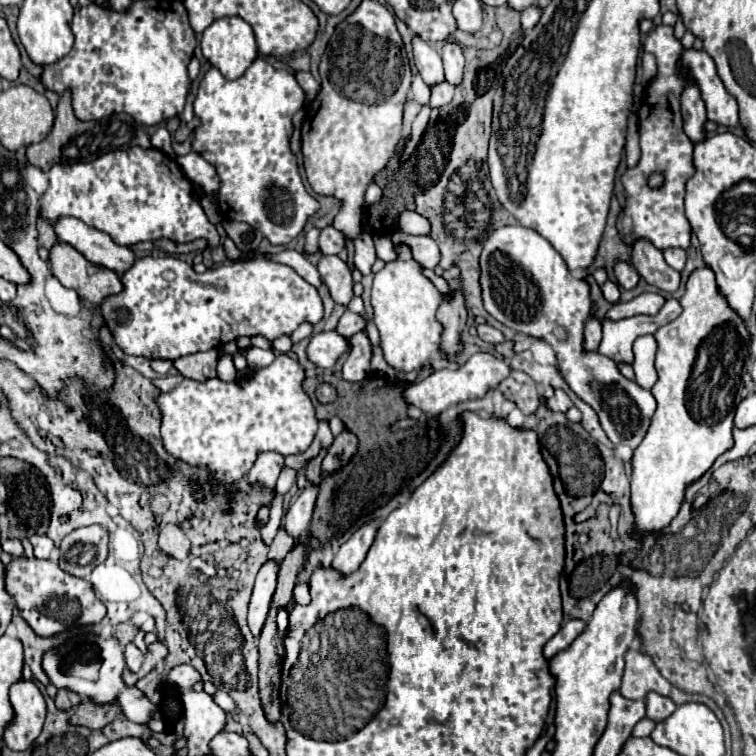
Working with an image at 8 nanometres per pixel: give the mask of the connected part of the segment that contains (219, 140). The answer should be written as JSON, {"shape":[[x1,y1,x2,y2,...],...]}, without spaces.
{"shape":[[258,56,238,80,226,80,218,68,210,68,194,100,194,116,200,118,200,126,192,134,192,150,218,172,222,216,256,226,272,244,292,242,308,216,318,210,318,200,306,192,290,150,292,116,302,108,304,98,292,72,276,70]]}

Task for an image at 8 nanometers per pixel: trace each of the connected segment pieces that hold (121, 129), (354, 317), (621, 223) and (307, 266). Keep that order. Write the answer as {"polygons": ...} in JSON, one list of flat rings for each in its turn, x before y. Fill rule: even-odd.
{"polygons":[[[66,90,64,94,60,94,58,108,56,108,56,122,54,122,52,132,42,142,30,144,26,148,26,156,28,156,30,164,34,164,34,166,42,168,44,172,48,172,54,164,92,162,98,156,104,156,112,150,128,150,132,146,140,146,140,148,150,146,148,132,142,124,138,124,128,114,112,114,112,116,96,120,96,122,82,122,74,116,74,112,72,112,72,94,70,94,70,90]],[[346,310,338,322,338,332,344,336,344,338,352,338,356,332,362,332,366,326,364,322,364,316,362,314,354,314,350,310]],[[656,26,644,38,644,50,656,56,658,74,648,84,642,106,638,108,640,120,640,160,634,168,628,168,622,174,622,184,626,190,626,206,618,214,618,236,626,246,632,246,636,240,650,240,658,250,668,250,672,246,690,246,690,222,684,216,684,186,696,172,692,162,694,144,684,134,682,114,680,114,680,96,688,84,688,80,696,82,700,88,700,96,706,106,708,120,714,120,722,126,734,128,738,124,738,106,732,94,724,88,716,74,716,66,712,58,704,50,684,50,682,42,674,36,672,26],[652,172,660,172,664,176,664,184,660,188,648,186,648,178]],[[284,250,284,252,278,252,278,254,272,254,270,260,274,262,282,262,282,264,288,264,290,268,294,268,304,280,308,280,312,286,320,286,320,274,316,270,314,264,310,264,302,254,298,254,296,250]]]}

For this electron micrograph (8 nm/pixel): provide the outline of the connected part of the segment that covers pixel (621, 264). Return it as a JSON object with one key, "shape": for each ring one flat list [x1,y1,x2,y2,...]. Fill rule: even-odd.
{"shape":[[616,260,616,264,614,264,614,276,616,276,618,286,622,286,626,290,636,288,636,284,640,280,640,274,634,272,632,262,626,262,626,260]]}

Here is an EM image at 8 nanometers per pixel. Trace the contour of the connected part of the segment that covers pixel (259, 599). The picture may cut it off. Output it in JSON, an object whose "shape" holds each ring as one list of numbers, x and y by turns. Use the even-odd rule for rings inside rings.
{"shape":[[266,562,254,582,252,600,248,604,248,628,254,638,258,638,264,628,270,602,272,602,272,594,276,588,276,574,278,574,278,566,274,562]]}

